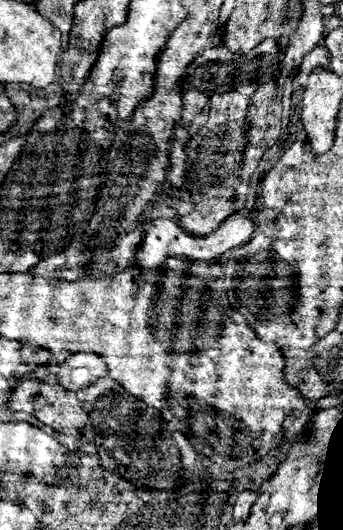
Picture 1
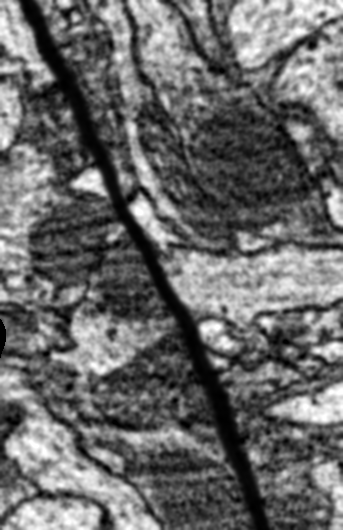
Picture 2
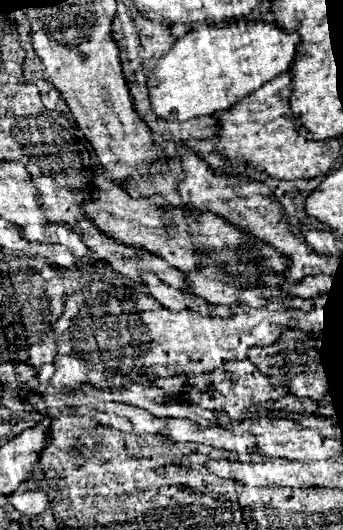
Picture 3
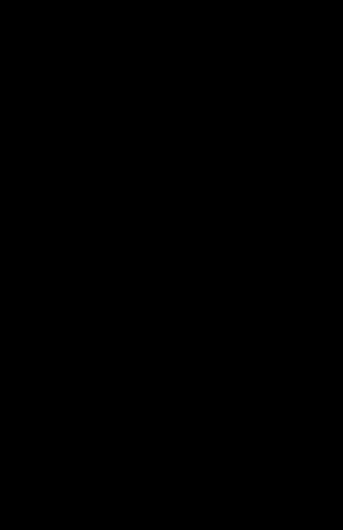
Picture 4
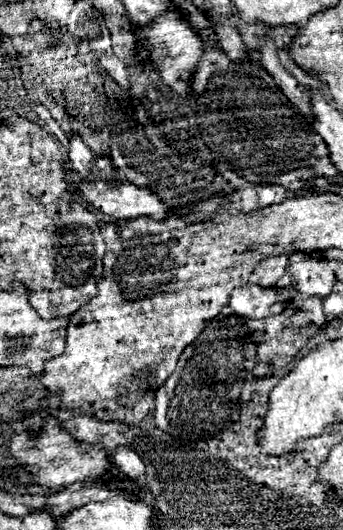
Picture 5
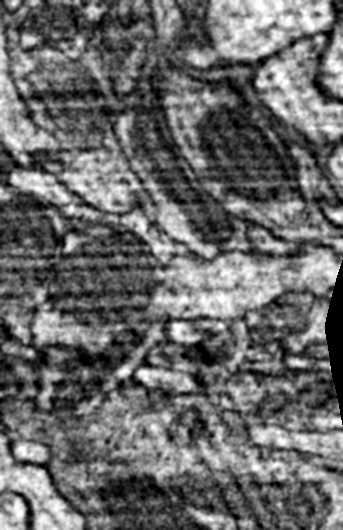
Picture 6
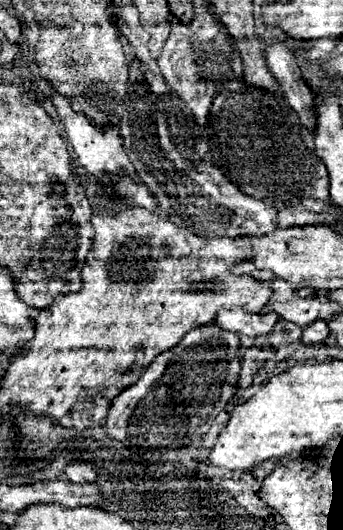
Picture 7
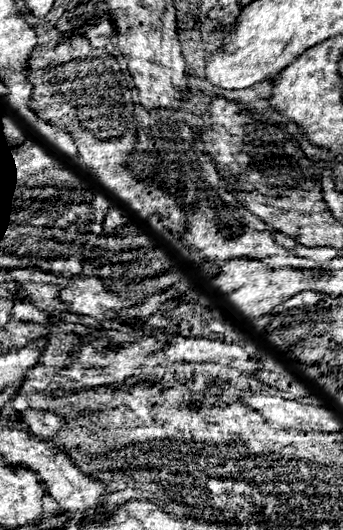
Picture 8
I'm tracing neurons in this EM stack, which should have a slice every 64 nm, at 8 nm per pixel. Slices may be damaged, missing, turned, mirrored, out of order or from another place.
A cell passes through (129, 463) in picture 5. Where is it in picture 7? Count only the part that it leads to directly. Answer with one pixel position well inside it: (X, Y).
(78, 472)

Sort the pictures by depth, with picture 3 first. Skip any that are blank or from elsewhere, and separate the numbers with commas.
3, 8, 6, 2, 1, 5, 7

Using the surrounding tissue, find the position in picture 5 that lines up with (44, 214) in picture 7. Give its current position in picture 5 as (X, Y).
(56, 226)

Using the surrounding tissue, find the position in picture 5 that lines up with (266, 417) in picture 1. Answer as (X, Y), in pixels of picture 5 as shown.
(87, 379)

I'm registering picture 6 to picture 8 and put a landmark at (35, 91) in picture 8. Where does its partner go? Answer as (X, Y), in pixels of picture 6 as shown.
(13, 88)

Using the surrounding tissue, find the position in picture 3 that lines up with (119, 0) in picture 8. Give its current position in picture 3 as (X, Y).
(64, 64)

